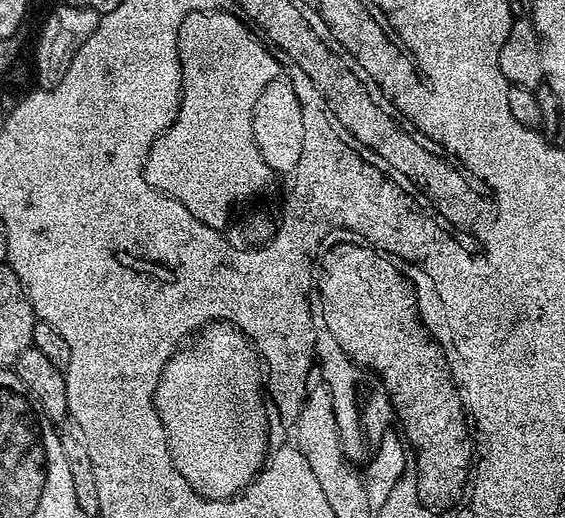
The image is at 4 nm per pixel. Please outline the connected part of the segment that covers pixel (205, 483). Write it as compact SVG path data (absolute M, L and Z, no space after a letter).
M207 325L171 354L159 375L153 406L157 408L157 417L169 444L172 466L185 473L185 477L189 477L188 482L193 481L201 493L209 493L209 497L225 497L225 493L241 489L241 485L253 477L253 469L257 469L261 461L265 423L271 418L271 409L263 384L263 362L253 348L253 342L234 325Z

